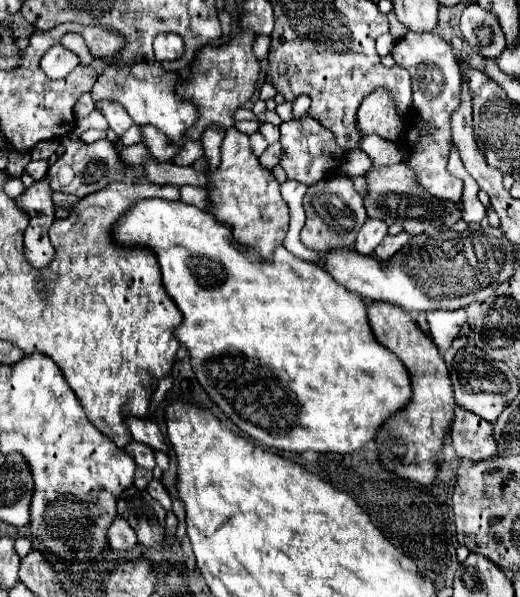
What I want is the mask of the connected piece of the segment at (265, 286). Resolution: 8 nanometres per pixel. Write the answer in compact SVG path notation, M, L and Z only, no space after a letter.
M140 200L136 202L126 216L122 216L114 228L114 240L124 244L124 246L148 246L156 252L160 268L162 268L162 280L166 292L172 296L176 306L180 308L184 322L176 328L176 338L188 348L190 352L190 362L192 368L196 370L196 378L202 384L202 388L210 394L210 398L218 404L218 408L248 436L258 440L260 444L268 448L276 448L282 452L306 452L306 450L316 450L316 452L334 452L334 454L352 454L360 450L366 442L376 438L376 432L384 420L400 412L400 408L408 406L408 400L412 398L412 384L410 384L410 374L406 366L400 362L394 352L386 350L378 340L374 338L374 332L368 324L366 316L366 304L360 300L354 292L348 292L346 288L340 288L324 272L320 266L306 262L302 258L296 258L292 252L288 252L284 246L276 248L272 260L260 260L258 256L250 254L246 248L240 248L240 244L232 242L232 232L224 228L212 214L202 212L190 204L184 202L168 202L168 200Z

